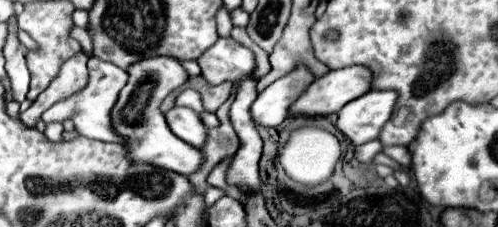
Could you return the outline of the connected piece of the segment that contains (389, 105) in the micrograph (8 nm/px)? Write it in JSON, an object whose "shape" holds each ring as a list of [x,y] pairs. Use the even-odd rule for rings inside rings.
{"shape":[[[369,91],[363,97],[347,103],[339,111],[337,129],[353,143],[361,145],[377,139],[381,127],[387,123],[395,109],[397,91]]]}

